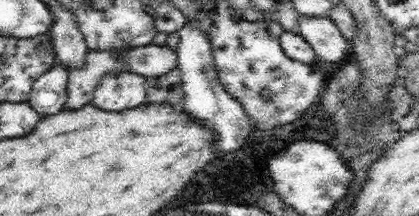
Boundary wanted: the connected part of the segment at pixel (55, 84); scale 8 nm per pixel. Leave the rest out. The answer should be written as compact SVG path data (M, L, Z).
M56 62L32 86L29 104L38 113L60 113L67 98L68 72L66 66Z

